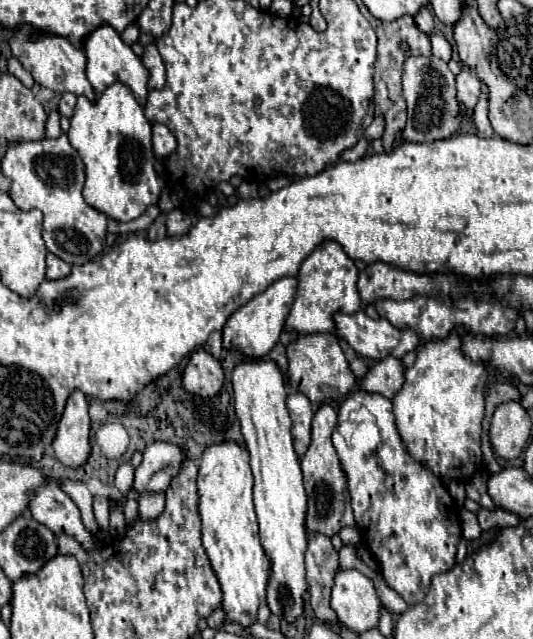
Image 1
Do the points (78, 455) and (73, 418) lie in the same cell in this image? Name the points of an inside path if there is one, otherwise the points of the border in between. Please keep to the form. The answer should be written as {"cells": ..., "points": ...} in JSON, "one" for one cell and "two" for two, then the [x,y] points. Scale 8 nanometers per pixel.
{"cells":"one","points":[[75,436]]}

